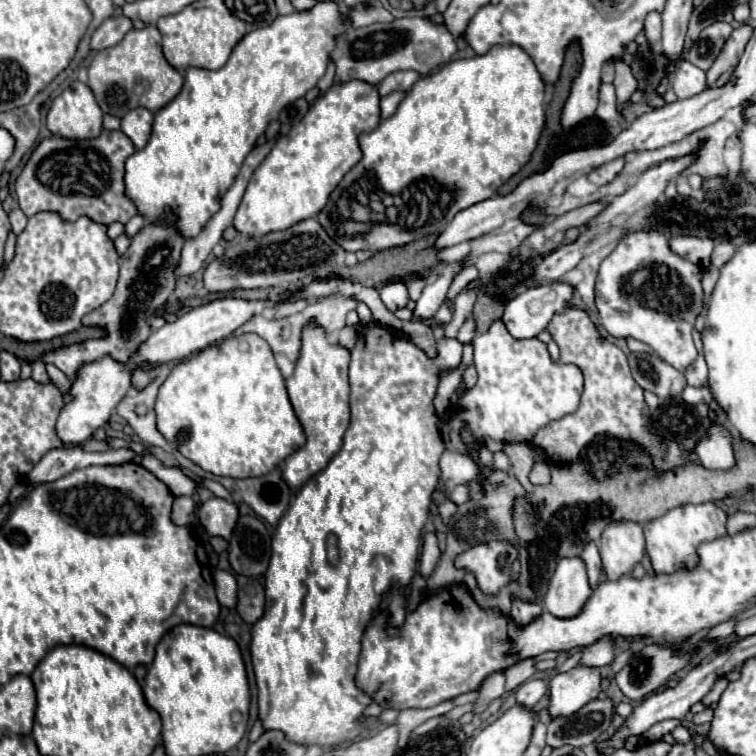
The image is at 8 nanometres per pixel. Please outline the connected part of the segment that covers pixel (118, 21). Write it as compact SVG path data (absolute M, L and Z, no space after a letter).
M123 14L105 18L103 24L91 36L91 50L103 50L107 46L115 46L131 28L133 28L131 18Z

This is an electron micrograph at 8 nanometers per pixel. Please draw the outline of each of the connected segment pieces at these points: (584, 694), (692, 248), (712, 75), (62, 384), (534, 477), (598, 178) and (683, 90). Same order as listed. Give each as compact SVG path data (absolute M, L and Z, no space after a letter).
M575 666L569 672L561 672L549 682L549 714L553 718L571 716L587 702L595 700L601 692L599 688L599 668Z
M679 236L671 238L669 246L679 254L681 258L687 258L689 262L695 262L701 266L709 266L711 252L713 252L713 242L709 238L695 238L695 236Z
M741 24L739 28L733 30L733 34L725 42L721 54L717 56L713 66L707 70L707 88L715 86L715 82L719 80L721 74L735 68L735 62L739 62L739 56L743 54L743 50L745 50L751 34L753 34L753 28L755 28L753 24Z
M51 364L46 365L46 370L51 378L51 382L63 392L63 398L65 398L65 402L71 402L71 380L59 368L55 368L55 366L51 366Z
M539 462L539 464L535 464L533 466L533 470L531 470L531 482L533 484L549 484L549 480L551 480L551 472L549 472L549 466L545 464L545 462Z
M617 158L615 162L607 162L607 164L603 164L603 166L595 168L595 170L591 170L589 182L597 184L597 186L603 186L603 184L611 182L611 180L621 172L623 164L625 164L625 160L623 160L623 158Z
M683 60L673 76L673 90L675 94L699 94L705 90L705 72L693 66L691 62Z

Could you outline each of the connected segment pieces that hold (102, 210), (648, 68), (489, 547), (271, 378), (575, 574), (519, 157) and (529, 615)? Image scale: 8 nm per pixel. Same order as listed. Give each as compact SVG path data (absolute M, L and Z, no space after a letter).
M103 130L89 140L69 140L51 136L31 154L21 176L15 182L17 202L25 216L43 210L59 212L63 220L73 222L79 216L89 216L95 222L127 222L137 210L125 194L125 160L135 152L133 142L121 130Z
M649 44L641 52L633 52L631 70L637 80L637 90L645 94L645 100L651 108L661 108L667 104L663 102L663 96L657 92L657 88L663 78L671 76L667 72L669 64L671 60L667 60L667 56L661 54L659 50L651 50Z
M487 542L473 546L471 550L457 556L457 566L475 572L477 584L485 594L497 594L509 580L517 548L511 542Z
M257 334L231 336L177 364L159 388L155 412L157 428L169 444L215 476L251 478L267 474L305 444L303 426L293 412L285 380L277 368L273 352Z
M579 556L561 558L549 580L545 594L545 610L559 618L577 616L591 596L587 568Z
M495 44L495 46L491 46L491 50L487 54L473 56L473 58L457 58L457 60L451 60L451 62L443 64L437 72L419 78L409 88L407 96L397 106L397 112L393 116L389 116L387 120L381 120L381 124L373 132L363 132L359 136L359 146L363 150L363 158L361 158L361 162L357 166L353 166L345 174L343 182L339 182L339 186L331 192L331 198L329 198L327 206L317 214L317 222L347 252L357 252L357 250L379 252L379 250L385 250L385 248L403 246L403 244L407 244L411 240L419 240L419 238L423 238L427 234L437 234L439 230L443 230L443 226L447 222L451 222L451 218L459 210L467 208L467 204L471 204L471 202L479 202L479 200L485 200L491 194L495 194L499 186L503 186L511 176L519 174L521 168L529 162L533 150L537 148L541 132L545 128L545 106L543 106L543 100L545 100L545 82L543 82L539 70L537 70L535 62L531 60L531 56L519 46Z
M515 598L513 608L511 608L511 618L517 624L529 624L541 612L543 612L543 604L529 604L529 602L521 600L521 598Z

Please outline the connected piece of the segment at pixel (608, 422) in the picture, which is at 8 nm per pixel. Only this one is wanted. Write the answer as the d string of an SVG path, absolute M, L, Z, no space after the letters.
M565 310L563 314L555 314L547 328L553 334L553 340L561 348L561 362L577 364L585 376L585 390L581 396L581 404L573 414L559 418L557 422L547 424L537 432L533 444L543 448L549 464L565 464L577 462L579 452L597 436L607 434L613 438L631 440L641 444L653 456L653 464L657 470L671 470L683 462L681 448L677 442L661 440L649 432L649 408L643 400L643 390L635 386L631 378L627 356L611 342L601 338L595 324L591 324L587 312L583 310Z

